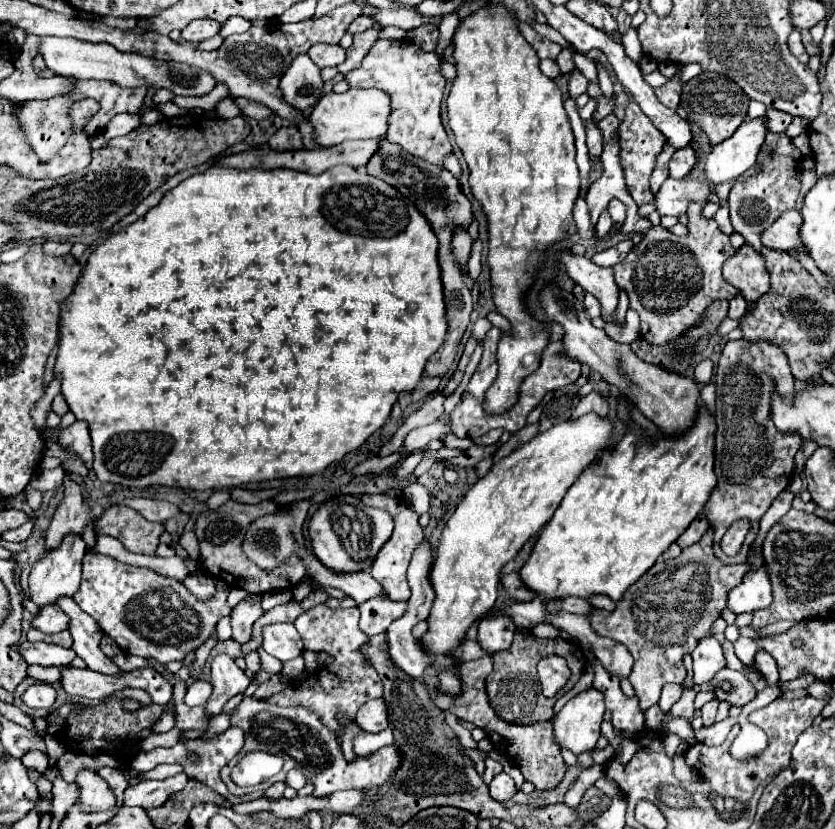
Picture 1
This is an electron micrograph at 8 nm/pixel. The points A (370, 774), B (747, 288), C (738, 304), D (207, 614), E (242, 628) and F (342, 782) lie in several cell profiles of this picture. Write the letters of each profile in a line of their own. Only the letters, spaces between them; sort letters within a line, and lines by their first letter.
A F
B
C
D
E

